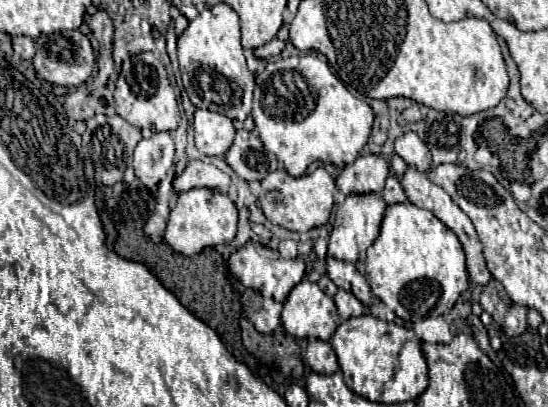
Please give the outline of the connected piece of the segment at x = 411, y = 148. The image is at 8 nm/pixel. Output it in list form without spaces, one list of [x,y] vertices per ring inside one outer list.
[[[405,132],[401,138],[397,138],[395,154],[399,154],[409,166],[417,168],[419,172],[427,172],[433,162],[429,148],[423,144],[423,140],[419,140],[419,136],[415,136],[415,132]]]

